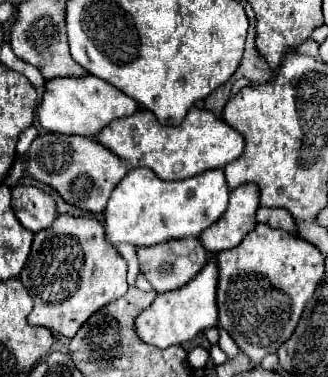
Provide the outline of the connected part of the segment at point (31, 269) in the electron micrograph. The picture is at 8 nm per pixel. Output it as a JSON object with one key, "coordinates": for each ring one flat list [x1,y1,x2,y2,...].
{"coordinates":[[58,214,48,230,34,234,32,254,20,280,34,300,28,322,66,338,74,338,94,312,128,290,126,260,106,242,104,226,96,218,74,218,70,214]]}

